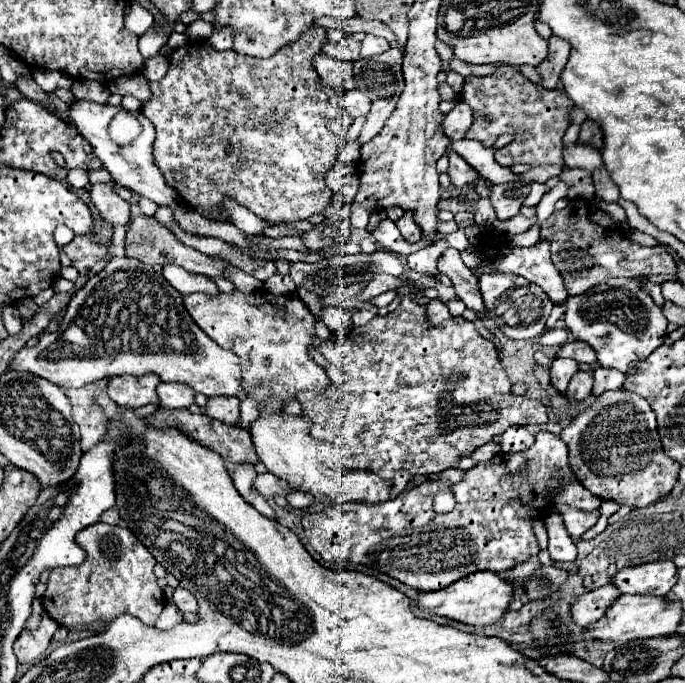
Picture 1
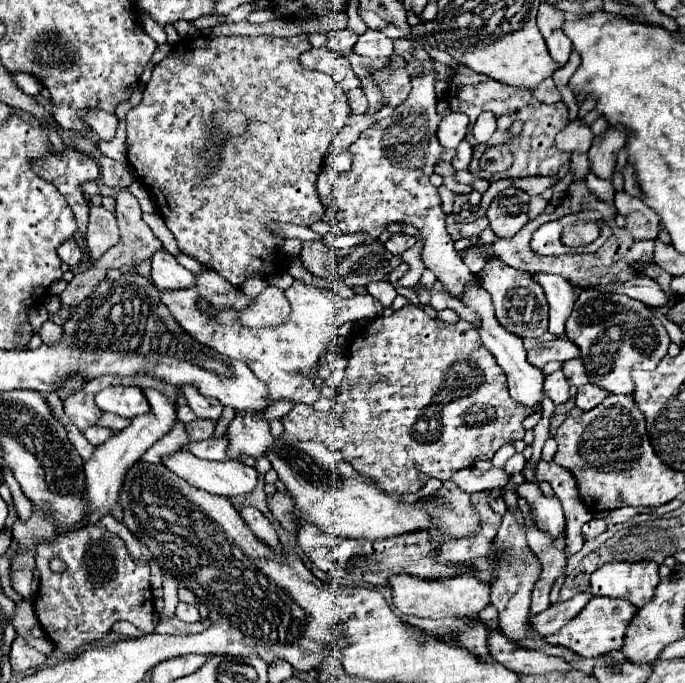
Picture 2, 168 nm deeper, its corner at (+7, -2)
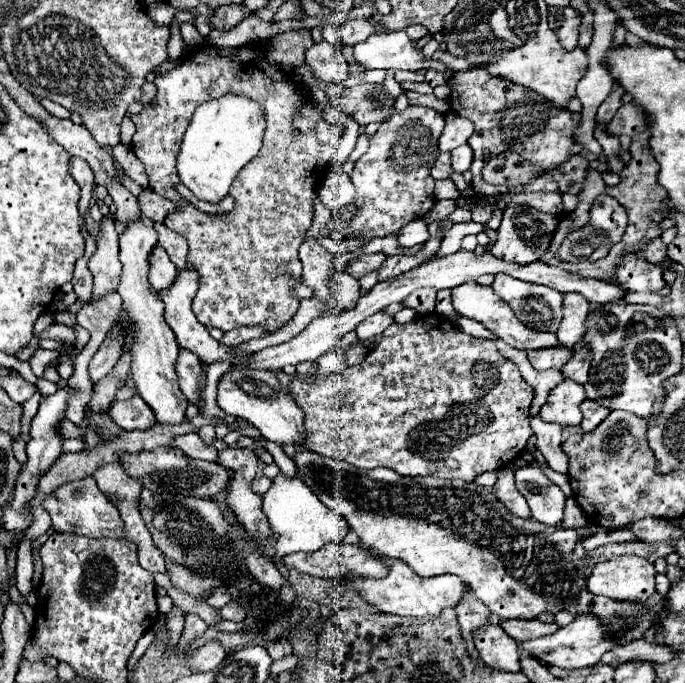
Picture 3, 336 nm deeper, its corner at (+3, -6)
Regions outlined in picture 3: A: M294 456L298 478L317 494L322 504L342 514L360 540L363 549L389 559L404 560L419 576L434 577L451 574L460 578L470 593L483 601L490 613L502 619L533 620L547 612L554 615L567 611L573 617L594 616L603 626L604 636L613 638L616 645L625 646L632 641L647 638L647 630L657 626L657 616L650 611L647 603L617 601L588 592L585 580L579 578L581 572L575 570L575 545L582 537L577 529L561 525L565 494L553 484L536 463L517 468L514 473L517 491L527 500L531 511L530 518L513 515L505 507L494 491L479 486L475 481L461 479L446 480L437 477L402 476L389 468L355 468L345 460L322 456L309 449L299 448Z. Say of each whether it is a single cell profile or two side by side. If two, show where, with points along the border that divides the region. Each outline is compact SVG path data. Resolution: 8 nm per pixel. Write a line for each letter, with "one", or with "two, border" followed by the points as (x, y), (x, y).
A: two, border (531, 517), (549, 526), (560, 525)

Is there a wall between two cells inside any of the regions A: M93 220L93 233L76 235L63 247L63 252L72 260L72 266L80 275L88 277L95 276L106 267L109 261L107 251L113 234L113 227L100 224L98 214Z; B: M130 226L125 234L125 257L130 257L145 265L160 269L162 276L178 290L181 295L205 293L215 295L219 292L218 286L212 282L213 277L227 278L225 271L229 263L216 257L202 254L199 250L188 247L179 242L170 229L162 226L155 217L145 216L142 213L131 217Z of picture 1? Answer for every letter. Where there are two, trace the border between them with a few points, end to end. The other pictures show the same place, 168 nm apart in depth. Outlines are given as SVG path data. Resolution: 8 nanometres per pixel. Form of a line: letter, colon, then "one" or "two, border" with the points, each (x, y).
A: one
B: two, border (159, 268), (165, 263), (178, 263), (192, 272), (207, 275), (211, 279)

